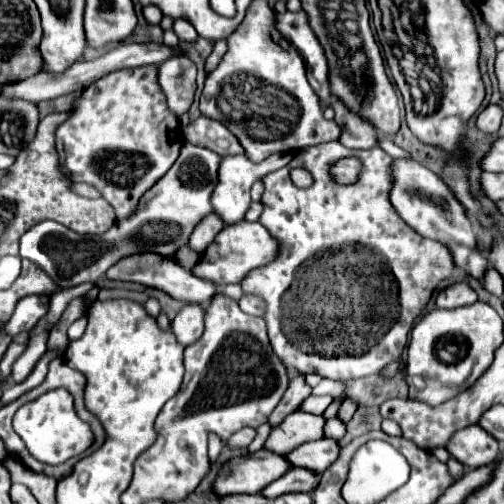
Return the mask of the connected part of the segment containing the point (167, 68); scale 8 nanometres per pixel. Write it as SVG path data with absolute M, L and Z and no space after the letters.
M187 56L171 58L159 66L159 86L167 98L169 110L177 116L183 116L193 104L197 90L195 72L195 64Z

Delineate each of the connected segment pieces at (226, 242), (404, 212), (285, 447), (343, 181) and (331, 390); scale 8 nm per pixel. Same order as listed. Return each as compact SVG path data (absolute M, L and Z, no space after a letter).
M239 222L235 226L225 226L215 242L213 248L209 246L201 258L201 262L193 268L193 274L197 274L199 278L211 280L217 286L221 284L241 284L243 278L259 268L259 266L267 266L267 262L275 260L275 254L279 252L279 242L275 242L275 238L259 224L259 222Z
M395 160L393 162L393 176L395 184L391 190L391 204L395 206L397 214L415 228L423 238L431 238L437 242L443 242L449 246L455 258L455 266L463 268L473 278L483 278L483 272L487 268L485 256L477 250L475 234L473 234L473 222L467 218L463 206L455 200L451 190L445 186L445 182L425 166L421 166L415 160Z
M299 410L297 414L289 414L281 426L271 430L265 448L277 454L289 454L291 450L295 450L295 446L301 446L303 442L323 438L325 436L323 428L325 428L323 416L315 416Z
M343 158L343 160L335 162L335 166L331 168L331 176L341 186L347 186L351 182L357 182L359 170L361 170L361 162L357 158Z
M321 380L313 388L313 394L329 394L333 398L347 398L347 386L337 380Z

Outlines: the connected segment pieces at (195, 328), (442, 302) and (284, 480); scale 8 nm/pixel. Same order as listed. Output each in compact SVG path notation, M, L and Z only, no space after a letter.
M187 304L171 322L171 334L175 334L177 342L187 348L203 334L203 314L205 310L197 304Z
M459 282L441 290L435 304L437 308L461 308L461 306L471 306L473 302L477 302L477 294L469 288L467 282Z
M289 470L285 476L267 486L263 496L275 500L279 494L293 494L299 490L311 494L315 492L315 486L319 486L319 474L307 474L307 470Z

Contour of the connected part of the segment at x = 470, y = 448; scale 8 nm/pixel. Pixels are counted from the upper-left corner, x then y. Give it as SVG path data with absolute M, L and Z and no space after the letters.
M477 424L455 432L447 444L447 450L471 470L493 464L499 458L499 442Z

